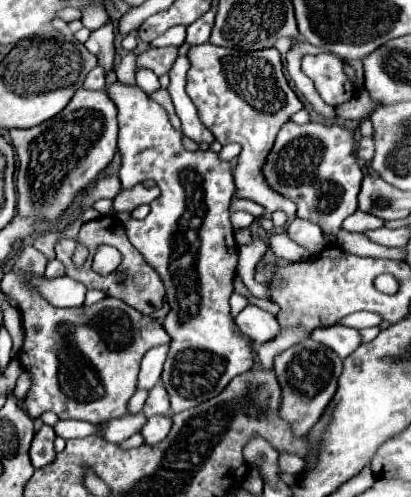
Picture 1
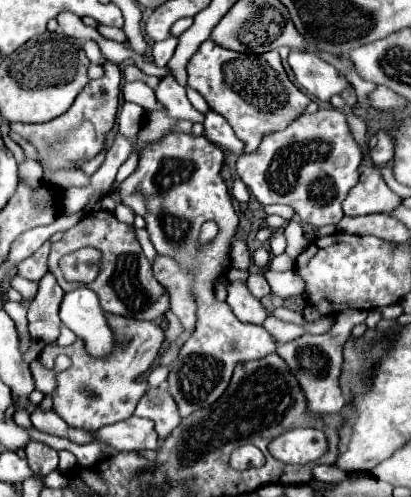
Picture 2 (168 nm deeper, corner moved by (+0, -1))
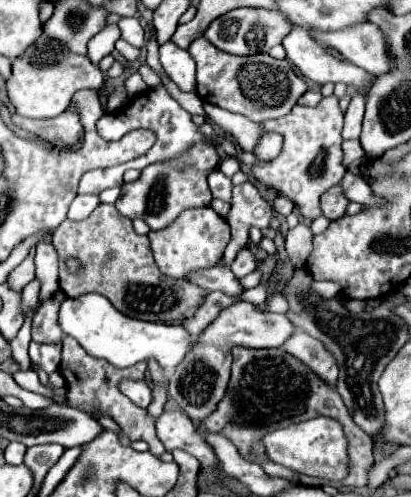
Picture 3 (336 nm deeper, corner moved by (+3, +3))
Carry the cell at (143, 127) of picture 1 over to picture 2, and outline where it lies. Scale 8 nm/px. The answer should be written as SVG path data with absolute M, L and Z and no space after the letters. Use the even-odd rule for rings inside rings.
M186 133L166 135L156 145L142 151L138 169L120 183L120 197L134 215L146 219L146 229L160 255L170 255L182 265L194 267L194 295L198 303L196 331L182 345L168 375L168 391L180 407L180 417L188 417L198 409L210 407L228 387L236 363L260 359L276 351L274 337L262 327L242 323L230 311L226 301L216 301L214 281L222 265L230 261L230 239L238 227L238 215L232 207L230 193L220 177L224 165L224 151L210 143L204 135L192 137ZM204 221L216 221L220 227L218 237L198 247L198 231Z

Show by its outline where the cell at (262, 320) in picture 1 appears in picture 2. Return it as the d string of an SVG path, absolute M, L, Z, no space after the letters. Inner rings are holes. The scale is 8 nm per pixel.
M228 281L226 287L228 287L226 303L232 307L234 315L244 323L262 325L266 319L266 311L262 309L260 301L248 291L246 281Z

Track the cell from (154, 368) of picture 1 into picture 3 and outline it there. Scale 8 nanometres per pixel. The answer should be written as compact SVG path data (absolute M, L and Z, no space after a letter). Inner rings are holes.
M211 207L183 211L183 215L179 215L179 219L175 219L167 229L149 233L155 263L159 271L171 279L187 279L191 271L213 267L221 259L229 239L231 233L227 221L221 219Z

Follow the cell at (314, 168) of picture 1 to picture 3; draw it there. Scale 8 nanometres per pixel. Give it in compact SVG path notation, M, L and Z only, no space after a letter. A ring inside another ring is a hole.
M335 97L321 99L317 107L303 107L295 105L291 113L285 117L279 117L275 121L261 123L265 131L275 131L283 135L283 149L281 153L265 163L265 165L251 165L251 175L265 187L275 189L277 193L291 199L297 207L303 219L317 219L321 217L321 203L319 197L329 191L331 187L339 185L339 179L347 173L347 167L343 165L343 113L337 105Z

